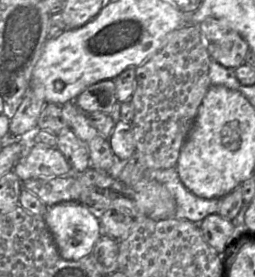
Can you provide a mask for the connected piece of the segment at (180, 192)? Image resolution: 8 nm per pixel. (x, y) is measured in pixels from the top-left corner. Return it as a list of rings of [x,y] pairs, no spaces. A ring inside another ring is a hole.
[[[176,167],[168,169],[146,169],[144,178],[164,185],[176,204],[174,218],[200,224],[205,217],[217,214],[219,199],[203,199],[192,194],[179,178]]]

